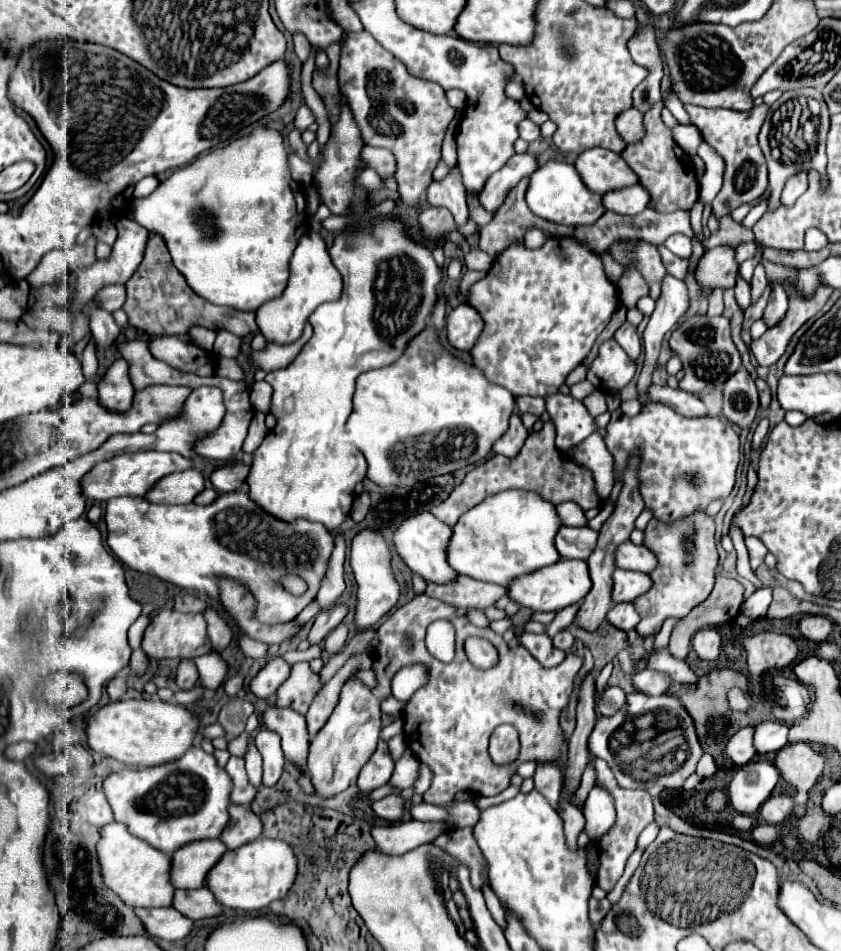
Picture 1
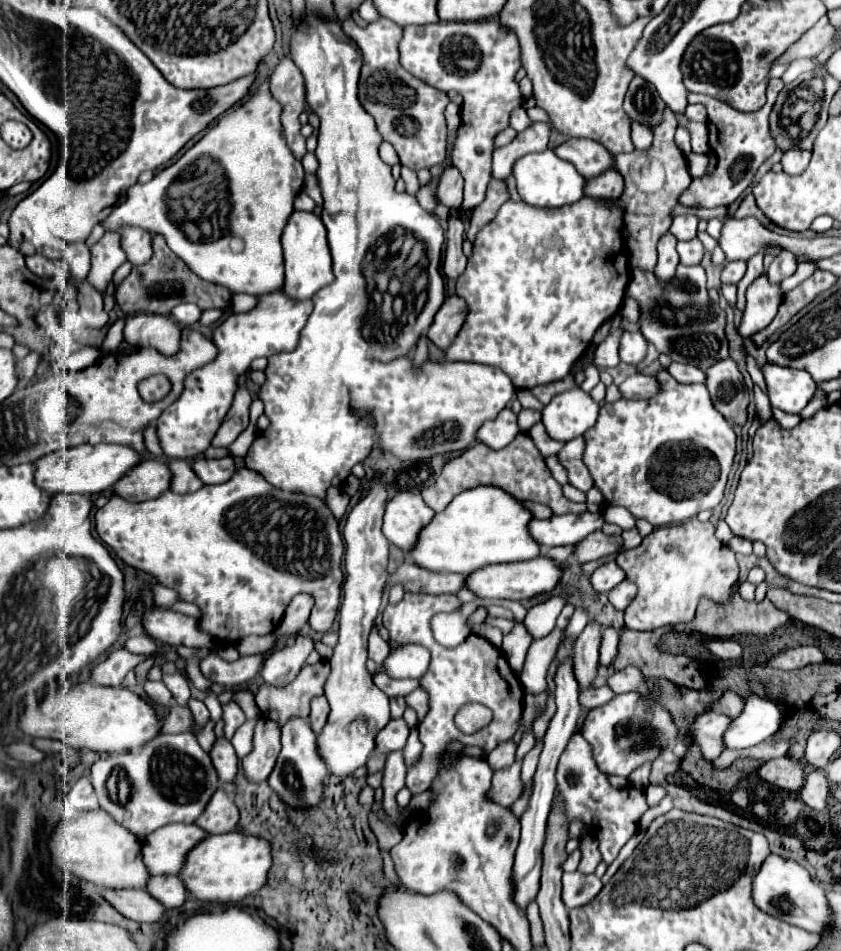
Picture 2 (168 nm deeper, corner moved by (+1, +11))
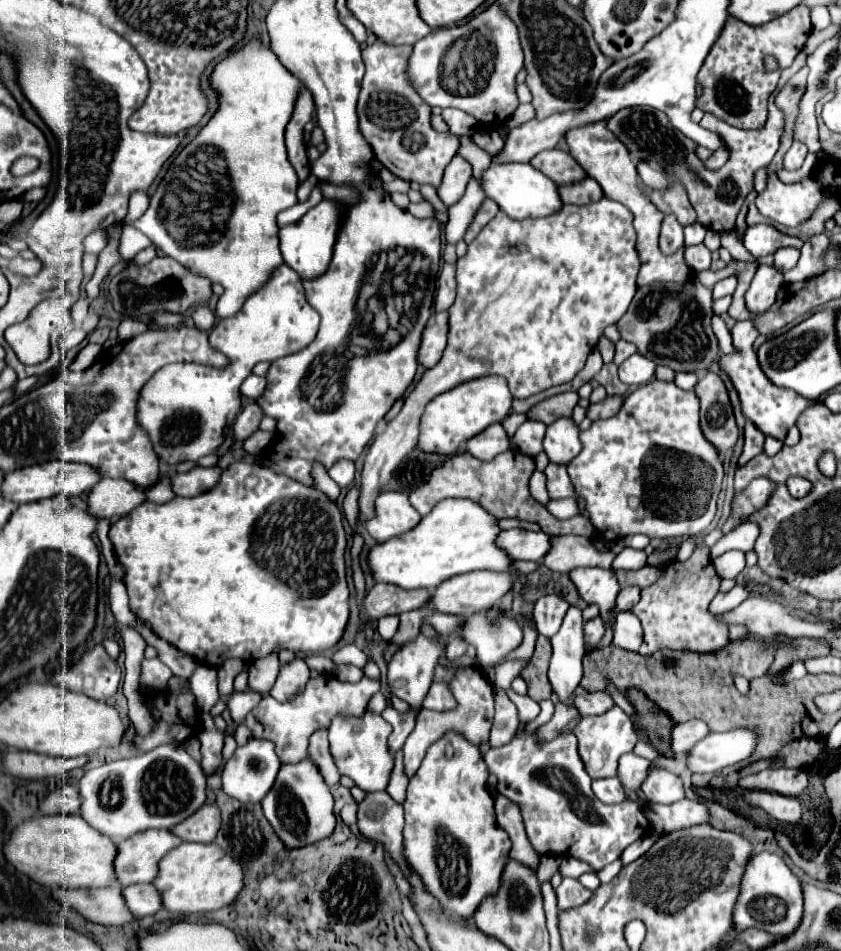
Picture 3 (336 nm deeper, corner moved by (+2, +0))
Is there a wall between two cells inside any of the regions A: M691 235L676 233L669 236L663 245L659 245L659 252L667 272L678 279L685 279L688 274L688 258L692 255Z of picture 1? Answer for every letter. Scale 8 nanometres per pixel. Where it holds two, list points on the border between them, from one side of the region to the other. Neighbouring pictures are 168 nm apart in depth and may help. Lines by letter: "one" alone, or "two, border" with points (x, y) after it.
A: two, border (662, 245), (679, 257), (687, 259)

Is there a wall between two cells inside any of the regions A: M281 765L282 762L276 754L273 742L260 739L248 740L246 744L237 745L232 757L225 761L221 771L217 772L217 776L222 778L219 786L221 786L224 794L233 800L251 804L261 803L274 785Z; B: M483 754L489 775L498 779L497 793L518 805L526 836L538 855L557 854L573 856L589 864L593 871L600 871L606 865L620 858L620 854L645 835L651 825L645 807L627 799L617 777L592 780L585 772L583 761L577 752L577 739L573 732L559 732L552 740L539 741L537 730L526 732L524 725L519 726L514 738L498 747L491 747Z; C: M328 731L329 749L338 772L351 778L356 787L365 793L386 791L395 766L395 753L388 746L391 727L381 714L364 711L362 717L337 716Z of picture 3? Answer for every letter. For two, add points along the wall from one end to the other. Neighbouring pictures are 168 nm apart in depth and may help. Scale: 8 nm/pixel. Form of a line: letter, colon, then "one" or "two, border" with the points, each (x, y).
A: one
B: two, border (592, 780), (590, 782), (590, 789), (602, 801), (617, 803), (626, 799)
C: one

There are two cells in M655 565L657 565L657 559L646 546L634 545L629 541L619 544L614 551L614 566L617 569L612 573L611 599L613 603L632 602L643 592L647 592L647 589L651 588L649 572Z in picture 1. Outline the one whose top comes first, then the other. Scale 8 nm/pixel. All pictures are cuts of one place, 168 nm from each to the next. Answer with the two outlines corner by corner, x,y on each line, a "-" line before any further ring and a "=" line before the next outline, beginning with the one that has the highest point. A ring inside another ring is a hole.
626,541
614,551
614,566
621,570
651,572
657,565
654,553
643,545
634,545
=
616,569
612,573
612,580
611,599
613,603
632,602
651,588
649,573
645,572

